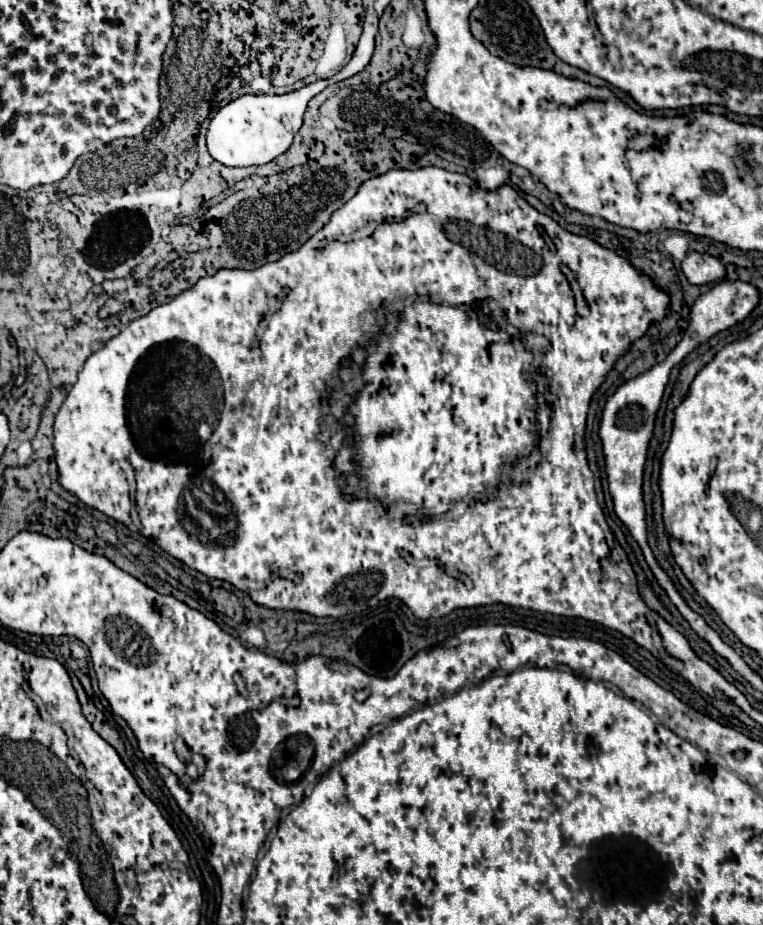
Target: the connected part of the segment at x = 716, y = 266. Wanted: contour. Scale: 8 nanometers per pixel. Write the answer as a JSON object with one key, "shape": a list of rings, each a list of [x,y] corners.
{"shape":[[[697,251],[687,253],[687,257],[681,263],[681,269],[687,281],[693,285],[705,285],[725,277],[725,265],[719,259]]]}

